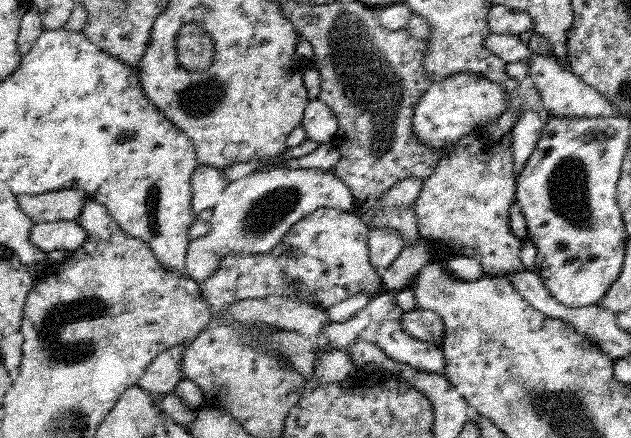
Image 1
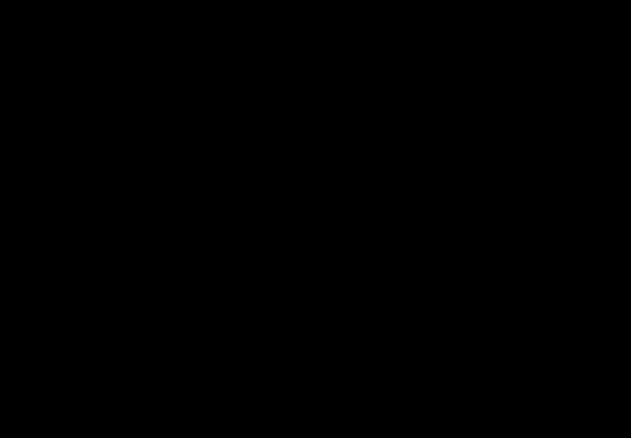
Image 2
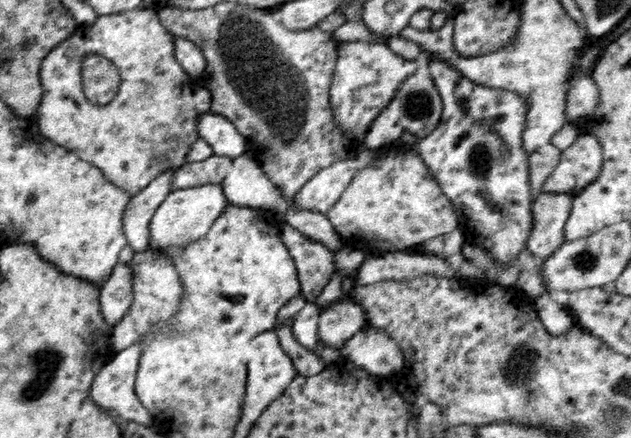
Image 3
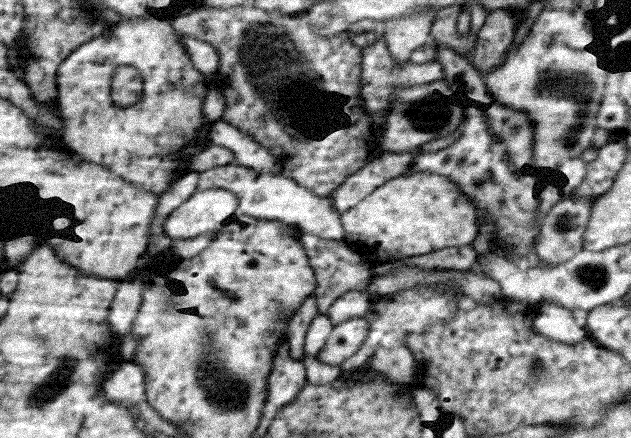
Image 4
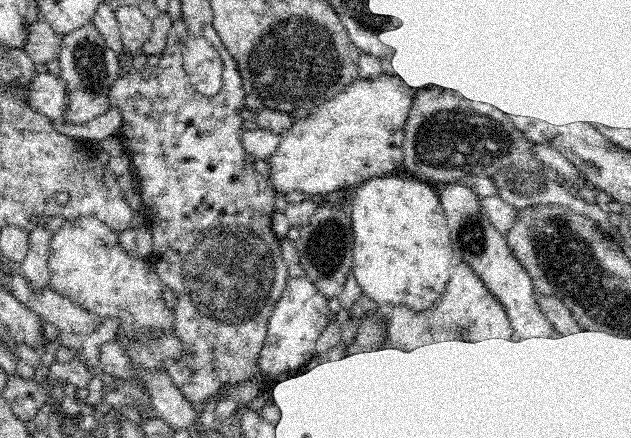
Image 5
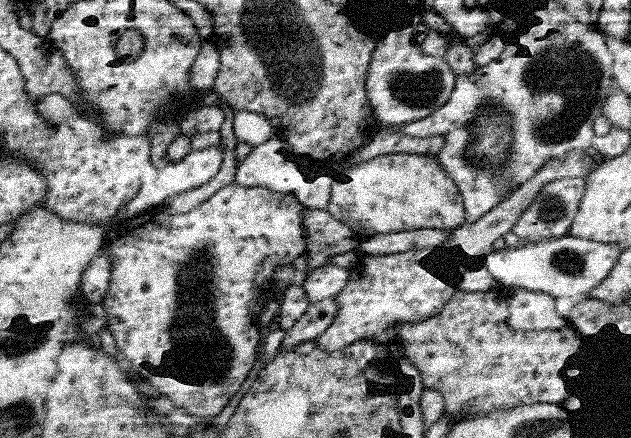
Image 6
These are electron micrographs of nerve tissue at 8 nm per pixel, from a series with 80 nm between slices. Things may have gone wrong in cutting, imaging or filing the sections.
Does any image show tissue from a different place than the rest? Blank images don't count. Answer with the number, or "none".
5

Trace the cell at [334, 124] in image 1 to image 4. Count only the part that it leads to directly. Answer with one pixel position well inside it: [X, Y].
[247, 153]

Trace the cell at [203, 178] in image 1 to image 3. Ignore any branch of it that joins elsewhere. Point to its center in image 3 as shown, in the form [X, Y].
[136, 224]

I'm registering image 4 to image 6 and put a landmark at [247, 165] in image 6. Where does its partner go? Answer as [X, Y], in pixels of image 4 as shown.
[254, 198]

